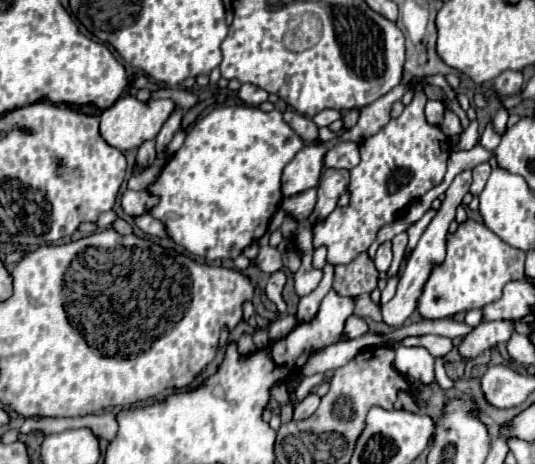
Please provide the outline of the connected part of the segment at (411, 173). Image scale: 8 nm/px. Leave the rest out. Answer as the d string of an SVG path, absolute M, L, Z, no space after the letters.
M415 89L413 101L403 109L403 113L359 145L361 161L351 169L349 205L337 207L325 221L313 227L313 245L327 247L327 259L331 265L347 265L359 253L367 251L383 225L393 223L393 217L405 211L413 199L423 197L433 189L433 185L443 181L449 139L439 127L425 121L425 103L427 97L423 89Z

